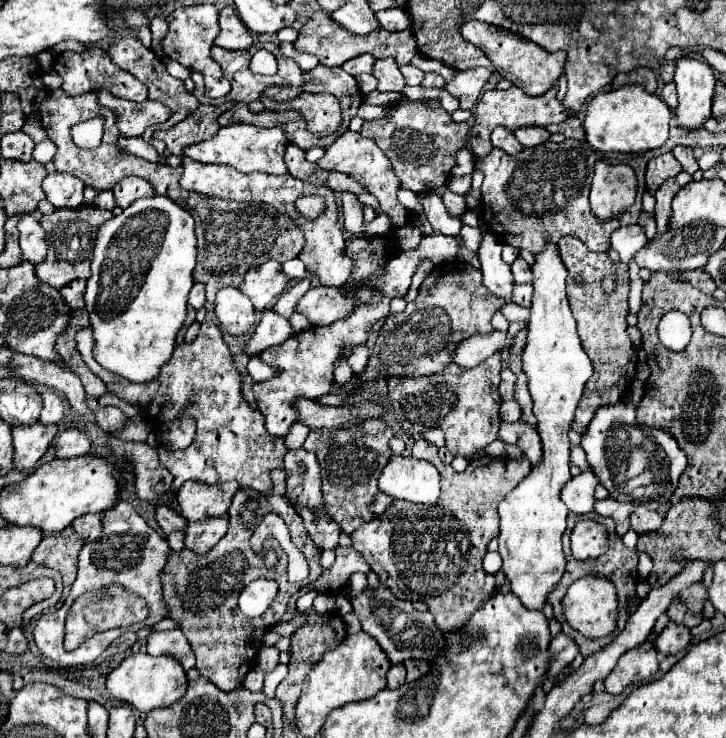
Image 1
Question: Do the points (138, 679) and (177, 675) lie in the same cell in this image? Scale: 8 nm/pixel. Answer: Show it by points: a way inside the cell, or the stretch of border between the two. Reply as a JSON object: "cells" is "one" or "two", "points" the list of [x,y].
{"cells":"one","points":[[157,673]]}

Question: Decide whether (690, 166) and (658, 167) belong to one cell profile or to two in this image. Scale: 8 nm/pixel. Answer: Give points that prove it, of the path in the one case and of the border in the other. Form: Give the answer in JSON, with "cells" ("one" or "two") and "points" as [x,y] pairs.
{"cells":"two","points":[[672,152],[674,154],[674,157],[682,164],[683,170]]}

